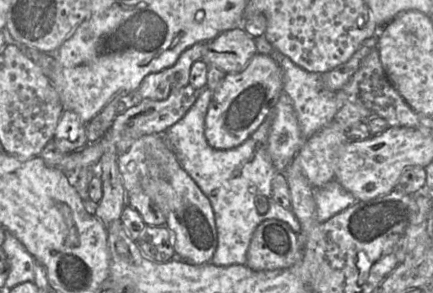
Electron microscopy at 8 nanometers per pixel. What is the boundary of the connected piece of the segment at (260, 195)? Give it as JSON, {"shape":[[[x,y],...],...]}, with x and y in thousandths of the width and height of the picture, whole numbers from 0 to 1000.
{"shape":[[[467,304],[432,386],[379,457],[416,560],[480,672],[497,734],[503,833],[487,901],[503,911],[568,904],[570,857],[594,771],[621,747],[658,758],[684,799],[695,768],[672,713],[642,700],[628,676],[628,614],[637,594],[619,519],[619,471],[630,382],[552,498],[494,509],[473,471],[473,403],[490,338],[490,311]]]}

